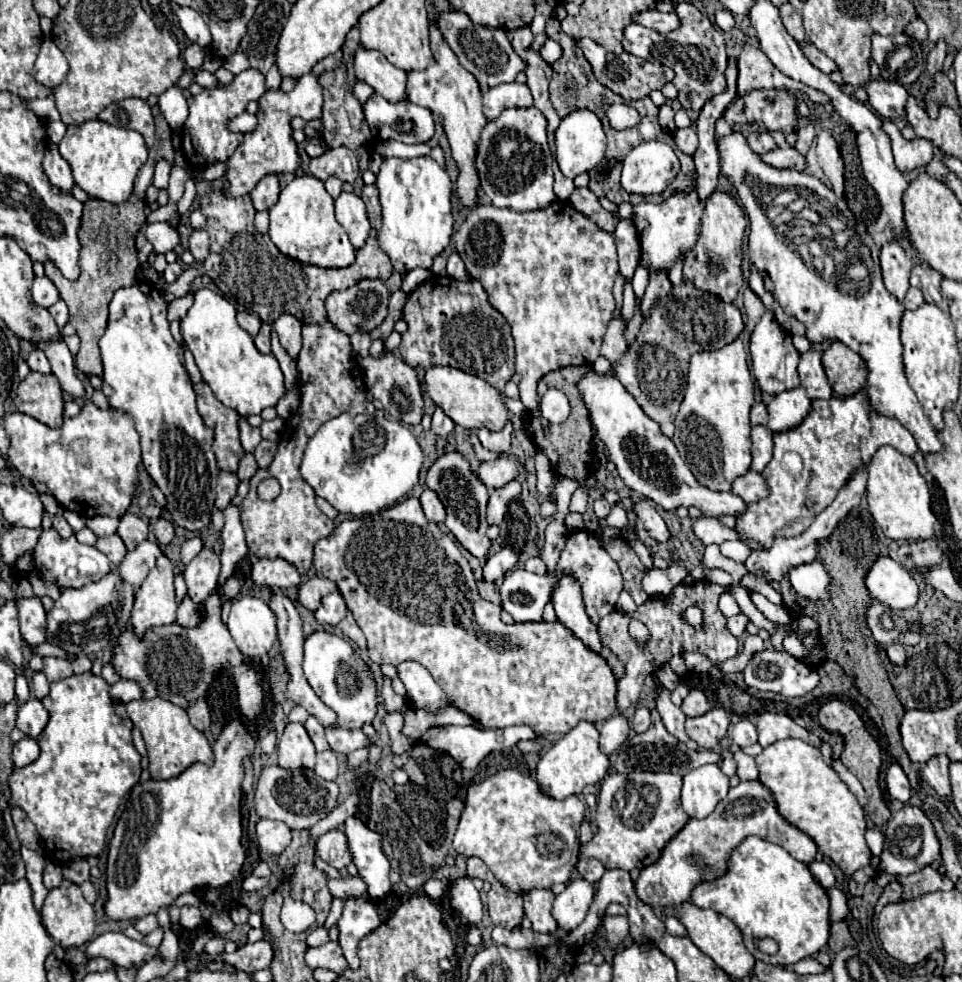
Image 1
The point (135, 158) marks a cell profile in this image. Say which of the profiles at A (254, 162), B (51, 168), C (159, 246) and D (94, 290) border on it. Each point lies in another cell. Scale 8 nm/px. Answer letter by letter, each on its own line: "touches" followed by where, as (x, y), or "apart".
A: apart
B: touches (68, 164)
C: apart
D: touches (130, 194)

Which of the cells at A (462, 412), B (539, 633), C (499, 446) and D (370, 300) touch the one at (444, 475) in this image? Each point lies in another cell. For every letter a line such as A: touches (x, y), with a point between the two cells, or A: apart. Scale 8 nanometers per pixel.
A: apart
B: touches (454, 538)
C: apart
D: apart

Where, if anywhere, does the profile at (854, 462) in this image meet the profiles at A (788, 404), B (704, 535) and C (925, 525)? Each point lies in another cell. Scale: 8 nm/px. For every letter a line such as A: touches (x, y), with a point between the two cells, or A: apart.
A: touches (798, 424)
B: touches (738, 533)
C: touches (892, 447)

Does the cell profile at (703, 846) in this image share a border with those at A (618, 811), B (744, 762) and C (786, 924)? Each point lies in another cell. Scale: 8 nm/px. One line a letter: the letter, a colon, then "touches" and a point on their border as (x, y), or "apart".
A: touches (666, 844)
B: touches (749, 780)
C: touches (737, 845)

